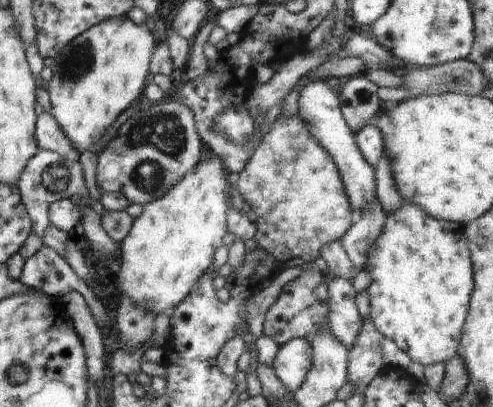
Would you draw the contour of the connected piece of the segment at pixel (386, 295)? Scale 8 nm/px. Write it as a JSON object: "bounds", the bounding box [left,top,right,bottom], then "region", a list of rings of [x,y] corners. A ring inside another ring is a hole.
{"bounds":[364,198,474,366],"region":[[[403,198],[403,205],[395,213],[387,215],[382,232],[373,242],[373,245],[370,245],[369,252],[366,255],[364,270],[367,271],[371,278],[371,283],[367,290],[371,308],[369,319],[384,338],[394,341],[398,348],[409,356],[412,362],[417,362],[422,366],[436,364],[437,362],[446,363],[456,356],[460,347],[462,327],[469,311],[472,291],[474,291],[473,264],[471,263],[470,249],[466,245],[464,229],[460,229],[460,226],[456,226],[452,222],[428,216],[418,205]]]}

